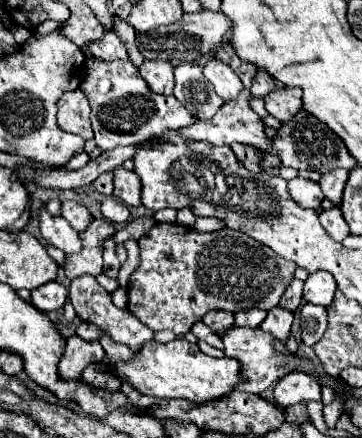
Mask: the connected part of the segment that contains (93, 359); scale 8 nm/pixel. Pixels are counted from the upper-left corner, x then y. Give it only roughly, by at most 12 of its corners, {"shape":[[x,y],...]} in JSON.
{"shape":[[66,339],[58,371],[62,379],[106,361],[100,341]]}

